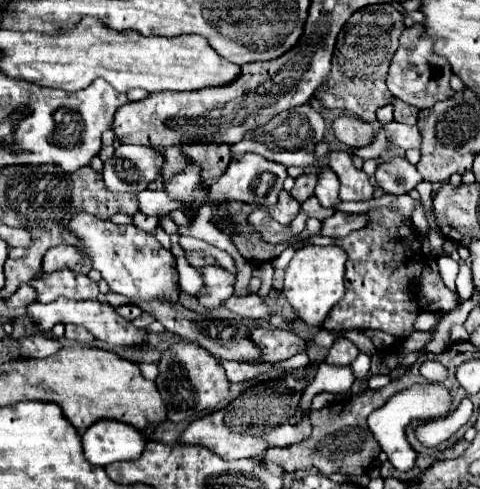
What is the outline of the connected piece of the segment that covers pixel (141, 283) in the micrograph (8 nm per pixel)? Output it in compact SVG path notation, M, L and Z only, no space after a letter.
M74 213L66 225L78 243L76 249L84 257L92 259L96 271L102 273L102 279L110 285L114 293L120 293L130 299L152 299L152 297L166 297L168 301L178 301L176 291L176 269L174 269L174 255L166 251L158 239L136 225L116 225L110 219L100 219L88 213Z

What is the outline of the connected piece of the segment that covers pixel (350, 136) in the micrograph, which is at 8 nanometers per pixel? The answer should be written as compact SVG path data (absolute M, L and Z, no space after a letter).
M340 113L332 121L332 129L336 139L350 147L366 147L374 141L374 127L354 113Z

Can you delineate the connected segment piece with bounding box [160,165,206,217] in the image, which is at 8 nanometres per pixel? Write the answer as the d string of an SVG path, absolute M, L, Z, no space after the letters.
M190 165L188 169L184 169L182 173L178 173L174 179L160 179L164 185L164 191L182 203L188 203L188 211L190 217L196 215L196 209L200 203L206 201L206 193L202 189L202 181L198 175L198 169L194 165Z

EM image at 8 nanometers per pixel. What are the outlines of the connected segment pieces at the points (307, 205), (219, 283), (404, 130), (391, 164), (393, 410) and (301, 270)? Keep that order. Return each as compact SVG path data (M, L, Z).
M310 197L308 201L304 201L302 205L302 211L308 215L308 217L316 217L320 221L324 221L326 217L332 217L332 213L336 213L336 209L324 209L316 197Z
M218 265L202 267L202 275L204 275L204 289L196 295L200 305L204 305L206 309L222 307L222 303L234 293L234 275Z
M388 123L386 125L386 137L388 143L398 149L418 149L420 147L420 133L416 125L404 125L404 123Z
M392 157L386 163L380 163L376 169L376 181L386 193L402 195L414 189L422 177L414 165L410 165L404 157Z
M416 383L408 389L392 395L380 409L370 413L368 427L374 433L376 441L380 443L382 451L388 455L390 463L398 471L410 471L414 467L414 461L416 461L416 451L408 445L408 441L404 437L404 429L412 421L444 417L444 415L448 415L450 407L452 407L452 395L442 383Z
M306 245L296 251L286 267L282 293L290 305L300 313L302 321L320 327L328 317L330 309L344 297L344 273L346 273L346 253L338 245Z

